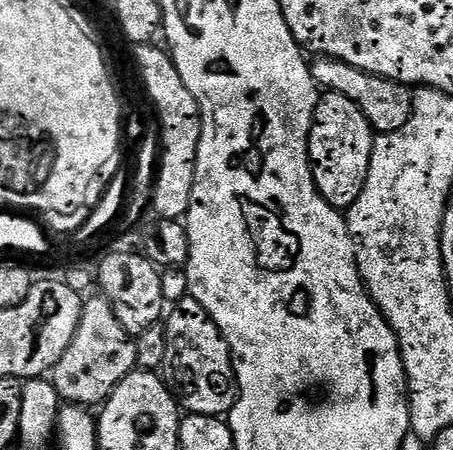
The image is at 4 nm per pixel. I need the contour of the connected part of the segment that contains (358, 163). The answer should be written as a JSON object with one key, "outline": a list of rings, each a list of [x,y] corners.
{"outline":[[[327,92],[319,95],[312,121],[312,131],[308,141],[308,155],[312,161],[312,175],[316,181],[318,192],[336,210],[344,212],[348,207],[358,200],[358,196],[364,187],[366,176],[370,172],[370,156],[372,155],[372,143],[374,131],[371,124],[366,120],[362,108],[354,104],[354,100],[346,100],[341,94],[329,94]]]}

